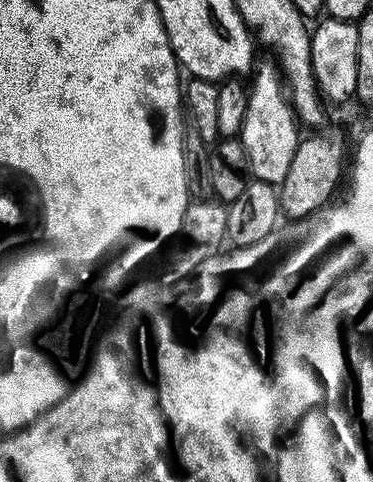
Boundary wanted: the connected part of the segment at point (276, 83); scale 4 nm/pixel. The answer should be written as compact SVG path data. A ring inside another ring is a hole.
M259 60L253 70L250 98L246 101L246 114L242 117L242 149L246 152L246 161L250 164L250 177L255 181L263 181L275 187L281 186L288 175L288 167L292 167L292 155L296 155L296 147L300 140L300 122L294 115L294 106L290 104L284 78L275 62Z

